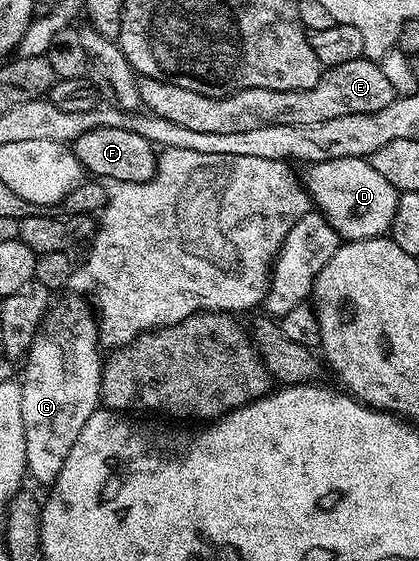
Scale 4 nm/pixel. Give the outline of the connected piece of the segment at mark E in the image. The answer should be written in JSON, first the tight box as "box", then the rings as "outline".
{"box":[137,57,397,132],"outline":[[[364,57],[324,69],[317,84],[308,90],[249,88],[228,94],[226,98],[214,98],[152,78],[140,77],[137,85],[140,103],[150,113],[173,120],[183,128],[193,128],[193,132],[253,132],[253,128],[273,124],[321,124],[325,120],[337,120],[337,116],[381,112],[381,108],[397,97],[378,61]]]}

